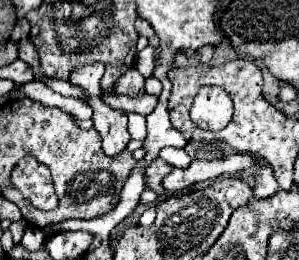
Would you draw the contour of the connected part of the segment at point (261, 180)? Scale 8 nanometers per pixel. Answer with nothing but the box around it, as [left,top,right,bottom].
[255,167,279,199]

